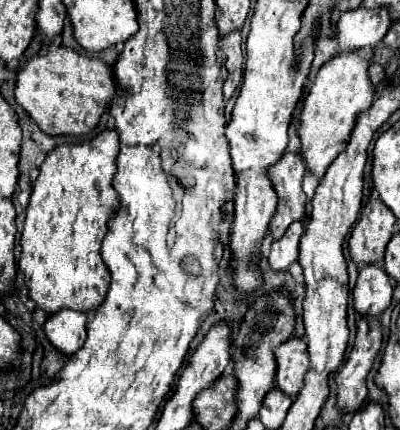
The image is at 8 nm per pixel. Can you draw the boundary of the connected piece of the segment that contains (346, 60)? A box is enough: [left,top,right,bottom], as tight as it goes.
[298,53,374,177]

